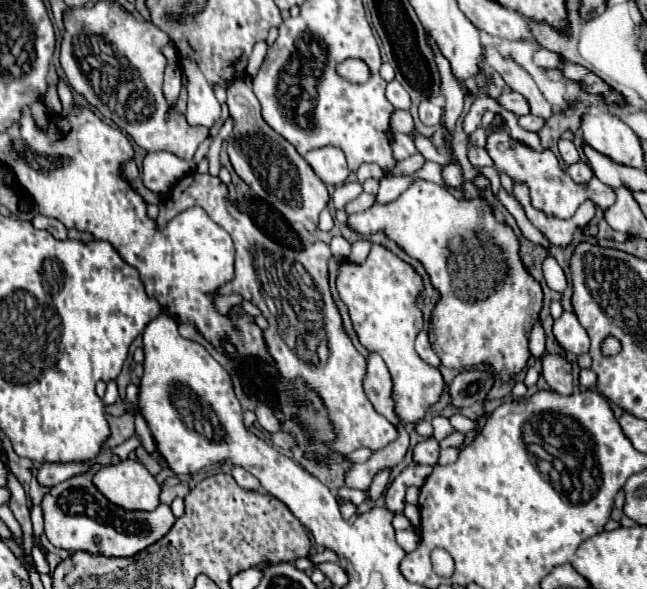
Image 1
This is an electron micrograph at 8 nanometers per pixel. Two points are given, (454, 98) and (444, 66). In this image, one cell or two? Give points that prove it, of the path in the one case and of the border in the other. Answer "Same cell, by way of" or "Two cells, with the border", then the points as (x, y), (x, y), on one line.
Same cell, by way of (447, 82)

